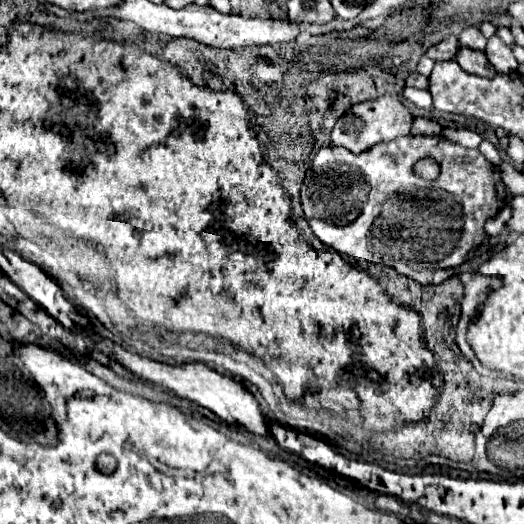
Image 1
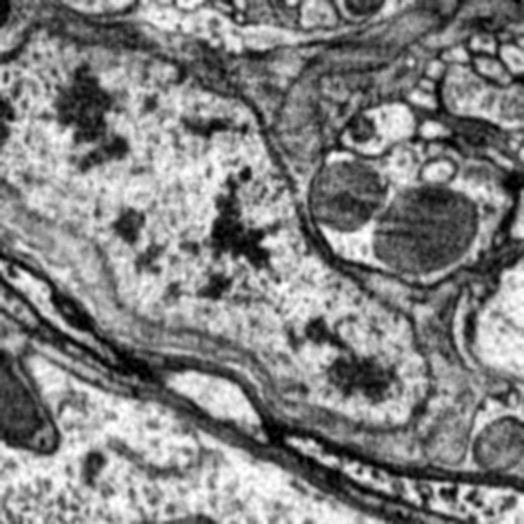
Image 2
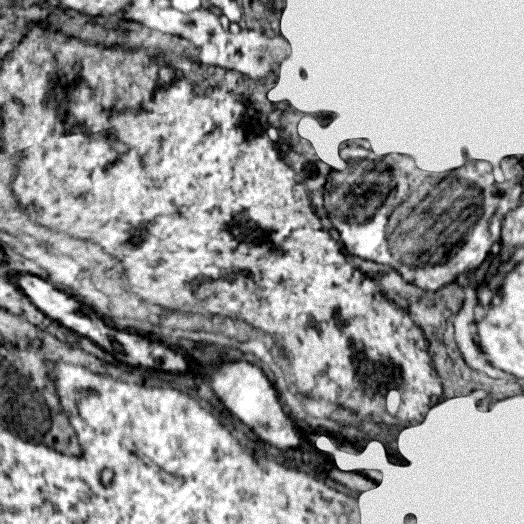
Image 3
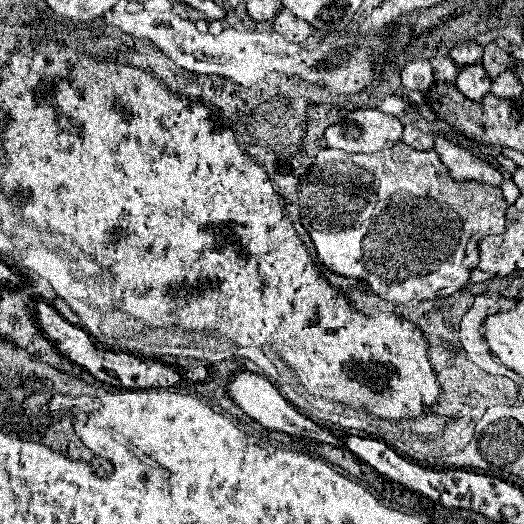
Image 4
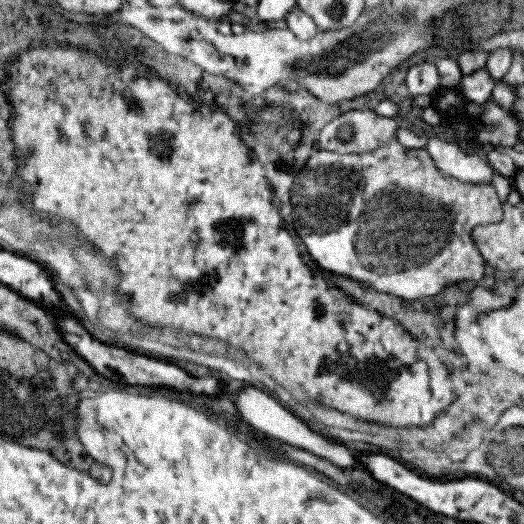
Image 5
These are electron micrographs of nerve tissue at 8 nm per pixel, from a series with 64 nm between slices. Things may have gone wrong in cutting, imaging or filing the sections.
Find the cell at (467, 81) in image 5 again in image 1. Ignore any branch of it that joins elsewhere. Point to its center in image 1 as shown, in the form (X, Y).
(474, 62)

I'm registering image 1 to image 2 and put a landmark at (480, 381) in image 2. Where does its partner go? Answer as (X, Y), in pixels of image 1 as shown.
(492, 382)

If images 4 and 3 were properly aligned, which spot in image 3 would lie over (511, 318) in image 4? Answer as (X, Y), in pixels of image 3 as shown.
(507, 319)

